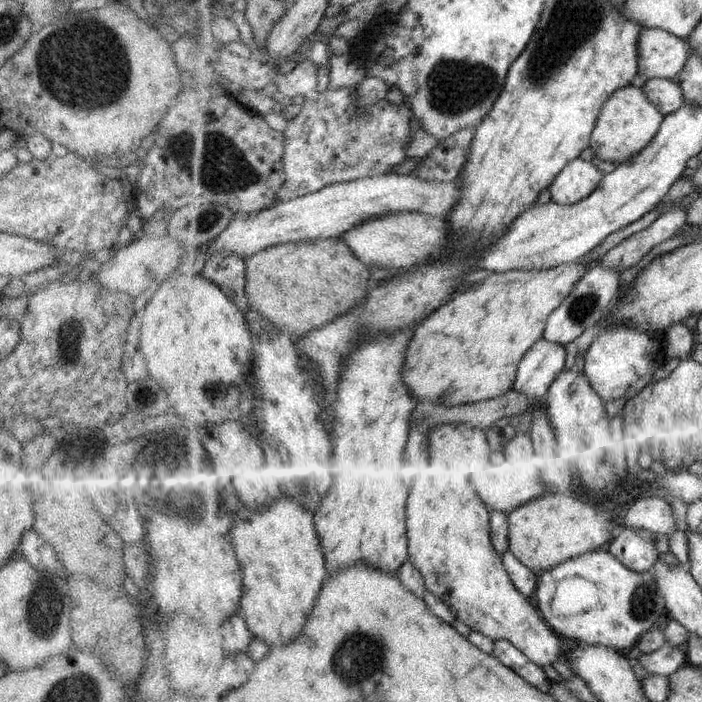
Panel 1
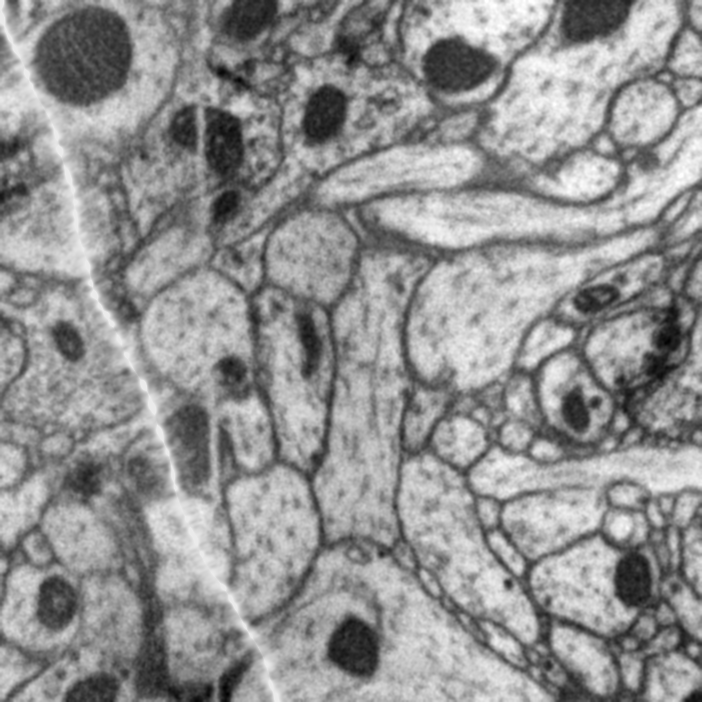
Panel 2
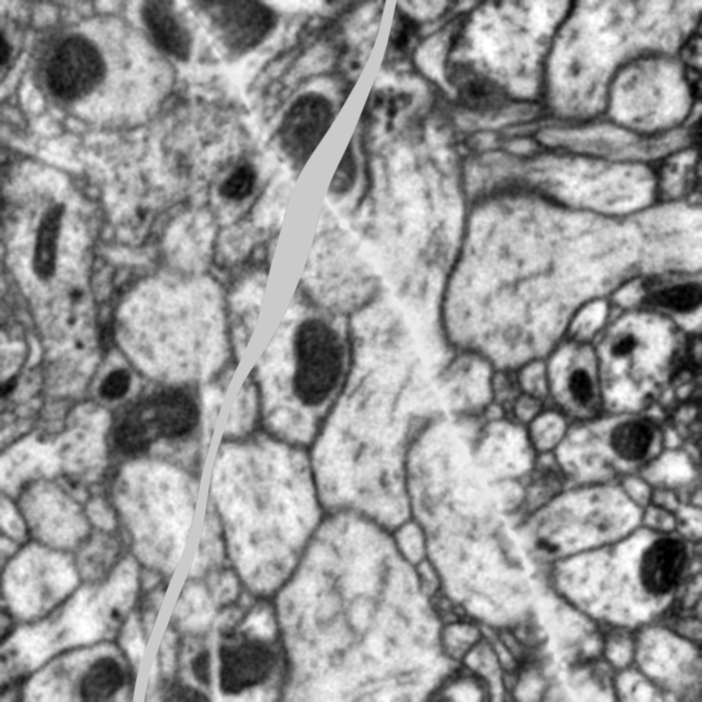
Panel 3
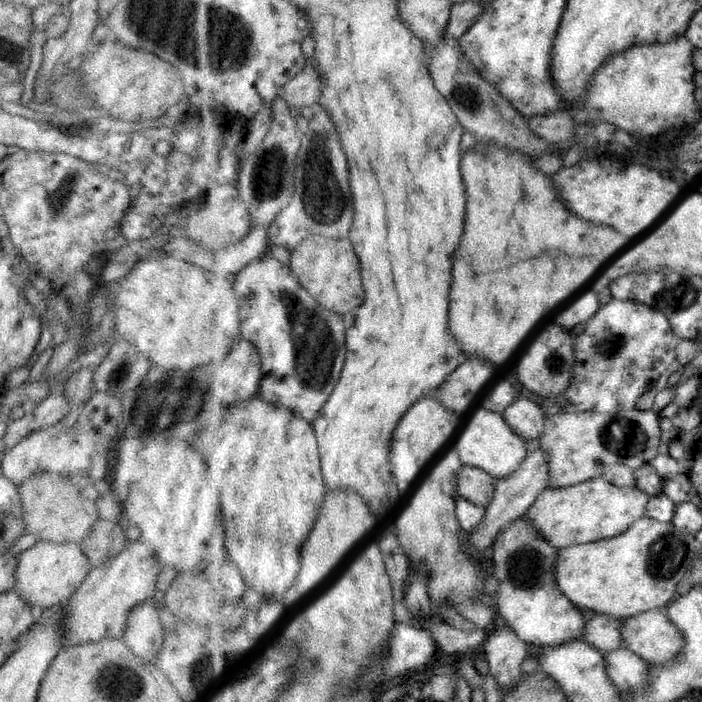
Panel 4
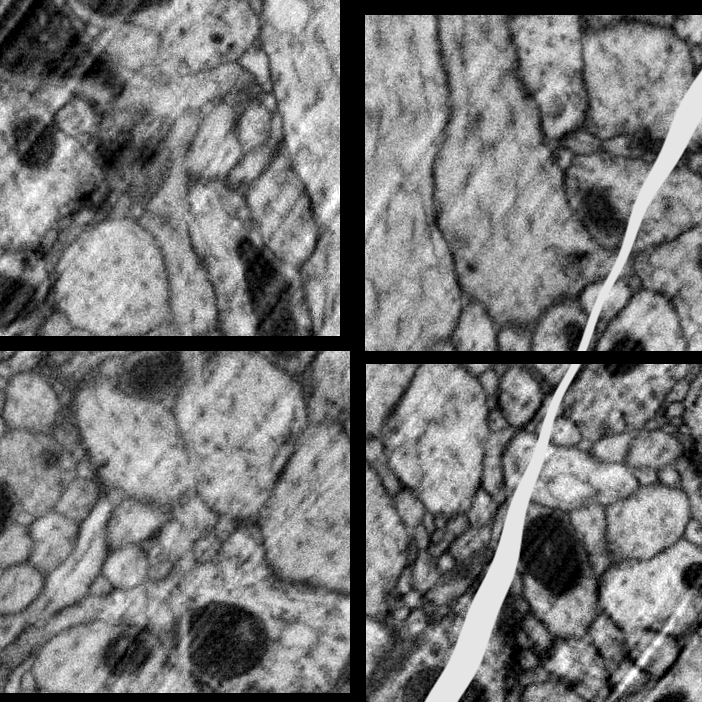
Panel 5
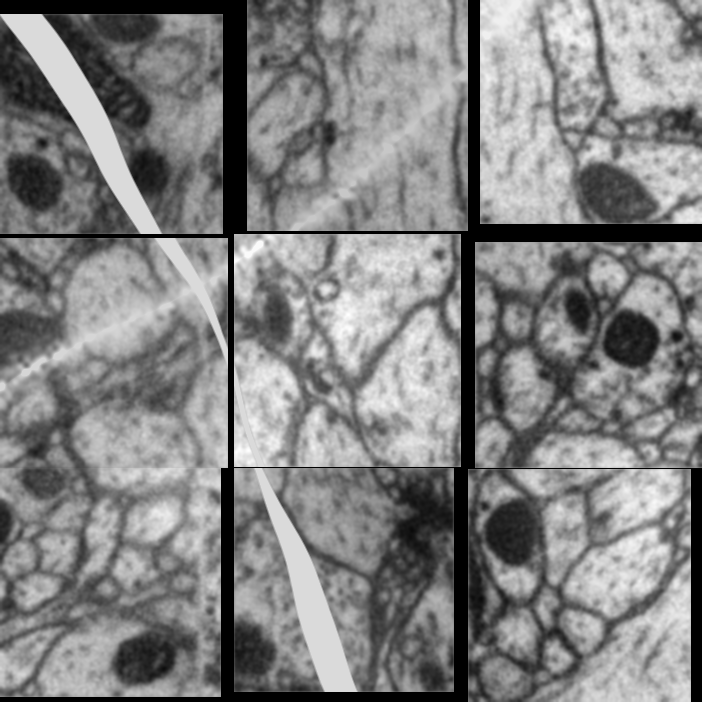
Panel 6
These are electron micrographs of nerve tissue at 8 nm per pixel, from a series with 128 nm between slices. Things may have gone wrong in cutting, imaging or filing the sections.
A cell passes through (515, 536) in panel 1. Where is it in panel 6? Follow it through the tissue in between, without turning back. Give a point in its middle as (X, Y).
(647, 490)

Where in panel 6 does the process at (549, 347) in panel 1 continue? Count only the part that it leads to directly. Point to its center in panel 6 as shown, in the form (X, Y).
(608, 277)

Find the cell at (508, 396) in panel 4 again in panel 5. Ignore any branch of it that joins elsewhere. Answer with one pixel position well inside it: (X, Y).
(521, 395)

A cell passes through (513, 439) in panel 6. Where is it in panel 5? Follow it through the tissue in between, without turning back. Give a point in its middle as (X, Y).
(493, 475)

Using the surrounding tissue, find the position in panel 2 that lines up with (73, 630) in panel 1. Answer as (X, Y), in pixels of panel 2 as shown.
(84, 638)

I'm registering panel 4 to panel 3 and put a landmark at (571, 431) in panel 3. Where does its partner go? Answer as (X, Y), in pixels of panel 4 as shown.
(549, 424)

